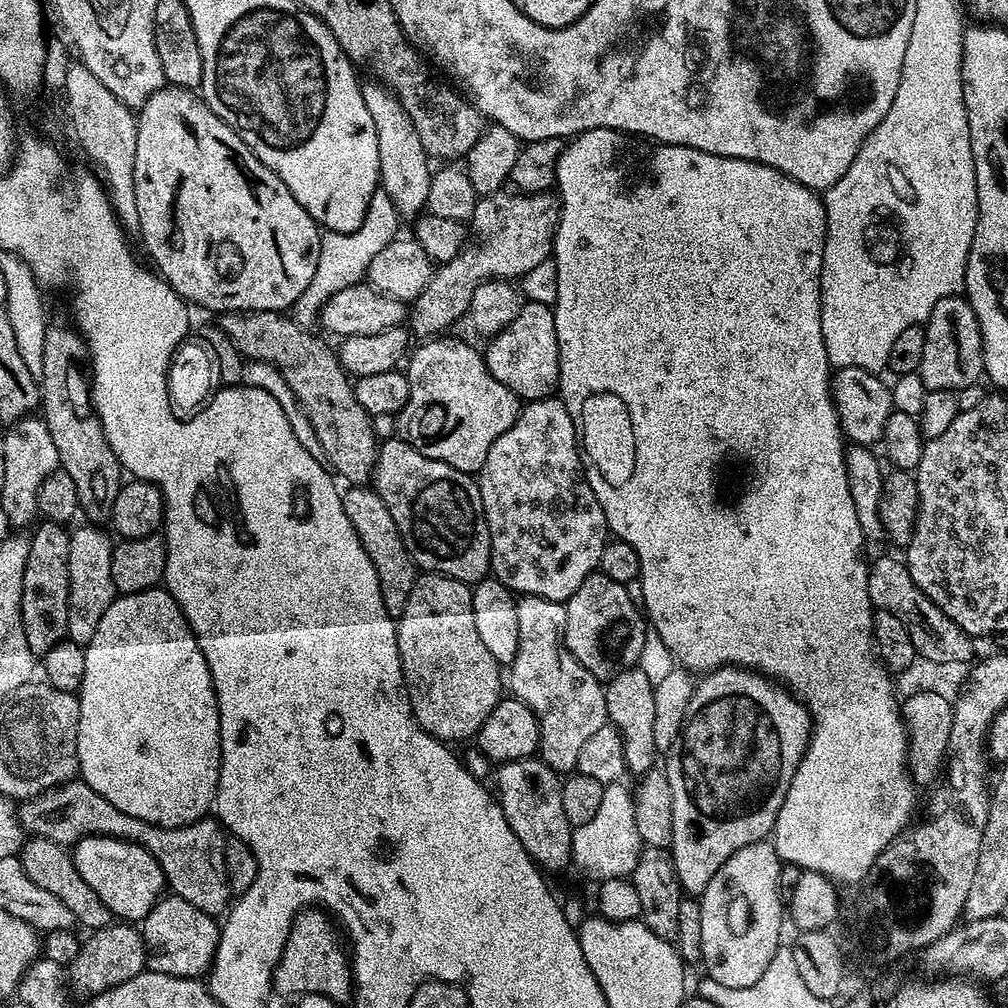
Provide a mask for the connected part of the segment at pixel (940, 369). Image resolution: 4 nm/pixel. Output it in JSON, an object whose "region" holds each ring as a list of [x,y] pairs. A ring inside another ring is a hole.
{"region":[[[963,295],[947,296],[934,302],[934,310],[923,325],[926,347],[918,375],[930,392],[961,392],[966,386],[980,384],[984,376],[984,351],[978,318],[972,303]]]}

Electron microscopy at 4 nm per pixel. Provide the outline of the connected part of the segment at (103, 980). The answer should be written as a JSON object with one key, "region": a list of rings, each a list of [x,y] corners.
{"region":[[[113,922],[105,928],[95,929],[89,936],[92,937],[81,943],[78,954],[66,968],[67,975],[70,977],[70,988],[75,995],[77,992],[78,995],[85,996],[85,998],[97,996],[106,991],[107,988],[122,986],[122,982],[127,982],[130,978],[138,978],[138,974],[145,971],[148,963],[148,951],[144,945],[144,938],[139,927],[128,922]]]}

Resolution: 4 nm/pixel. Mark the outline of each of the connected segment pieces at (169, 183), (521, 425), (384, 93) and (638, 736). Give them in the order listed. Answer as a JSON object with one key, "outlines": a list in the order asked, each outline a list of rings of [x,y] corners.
{"outlines":[[[[171,86],[159,88],[157,92],[150,94],[150,98],[146,98],[146,102],[138,109],[136,125],[138,126],[138,144],[134,149],[134,198],[138,200],[138,222],[140,223],[138,236],[139,239],[144,239],[144,248],[152,255],[153,262],[151,261],[151,263],[154,265],[155,271],[159,273],[162,279],[165,280],[165,282],[167,282],[167,284],[169,284],[170,287],[172,287],[189,305],[195,306],[195,304],[197,304],[200,308],[209,308],[210,311],[216,312],[215,314],[227,314],[230,312],[283,313],[285,310],[291,309],[293,305],[295,305],[296,300],[302,298],[306,286],[310,286],[310,278],[314,278],[314,270],[318,270],[318,254],[320,253],[320,237],[322,232],[316,221],[310,218],[308,211],[296,201],[294,194],[290,194],[290,190],[284,185],[282,178],[278,178],[278,174],[271,172],[271,170],[252,153],[250,146],[246,146],[246,142],[242,142],[242,138],[238,138],[238,134],[235,130],[230,126],[226,126],[226,122],[222,122],[216,117],[195,91],[186,88],[174,88]]],[[[549,398],[525,403],[521,407],[514,426],[510,426],[510,430],[506,430],[506,434],[502,434],[502,438],[498,438],[498,442],[494,442],[494,446],[490,446],[490,454],[486,454],[486,462],[480,467],[478,473],[478,483],[482,494],[482,506],[486,514],[486,522],[490,530],[491,575],[502,581],[514,594],[541,596],[547,600],[567,602],[574,594],[574,590],[578,590],[578,586],[582,586],[584,579],[599,569],[602,550],[609,539],[610,533],[606,522],[606,514],[602,514],[602,506],[598,506],[598,498],[594,498],[594,490],[590,486],[588,477],[584,474],[580,441],[576,439],[576,427],[566,410],[564,401],[559,398]]],[[[379,82],[365,83],[362,87],[362,98],[366,102],[366,110],[370,110],[370,118],[374,118],[374,130],[378,134],[378,162],[380,163],[379,187],[394,202],[397,213],[401,217],[412,216],[416,218],[425,211],[428,202],[428,191],[432,181],[432,172],[428,163],[428,151],[422,146],[422,138],[418,138],[418,130],[414,130],[414,122],[410,122],[410,114],[402,106],[402,102],[392,92]]],[[[638,666],[625,668],[604,684],[608,720],[620,732],[624,747],[624,766],[630,773],[647,774],[658,759],[654,746],[654,686]]]]}

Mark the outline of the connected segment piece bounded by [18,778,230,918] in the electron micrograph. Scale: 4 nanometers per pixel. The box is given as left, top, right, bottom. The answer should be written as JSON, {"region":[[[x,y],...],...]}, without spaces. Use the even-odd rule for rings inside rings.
{"region":[[[73,778],[66,784],[60,784],[39,796],[33,796],[19,805],[18,815],[20,827],[32,836],[45,836],[50,842],[65,846],[75,846],[83,836],[113,836],[131,844],[142,846],[162,866],[164,883],[175,895],[181,896],[190,906],[198,906],[207,916],[216,918],[227,913],[230,908],[230,889],[228,886],[228,867],[226,866],[226,832],[219,819],[205,818],[196,820],[186,826],[163,828],[150,822],[142,822],[142,818],[134,818],[118,810],[118,806],[110,806],[102,794],[98,794],[90,785],[79,778]]]}

